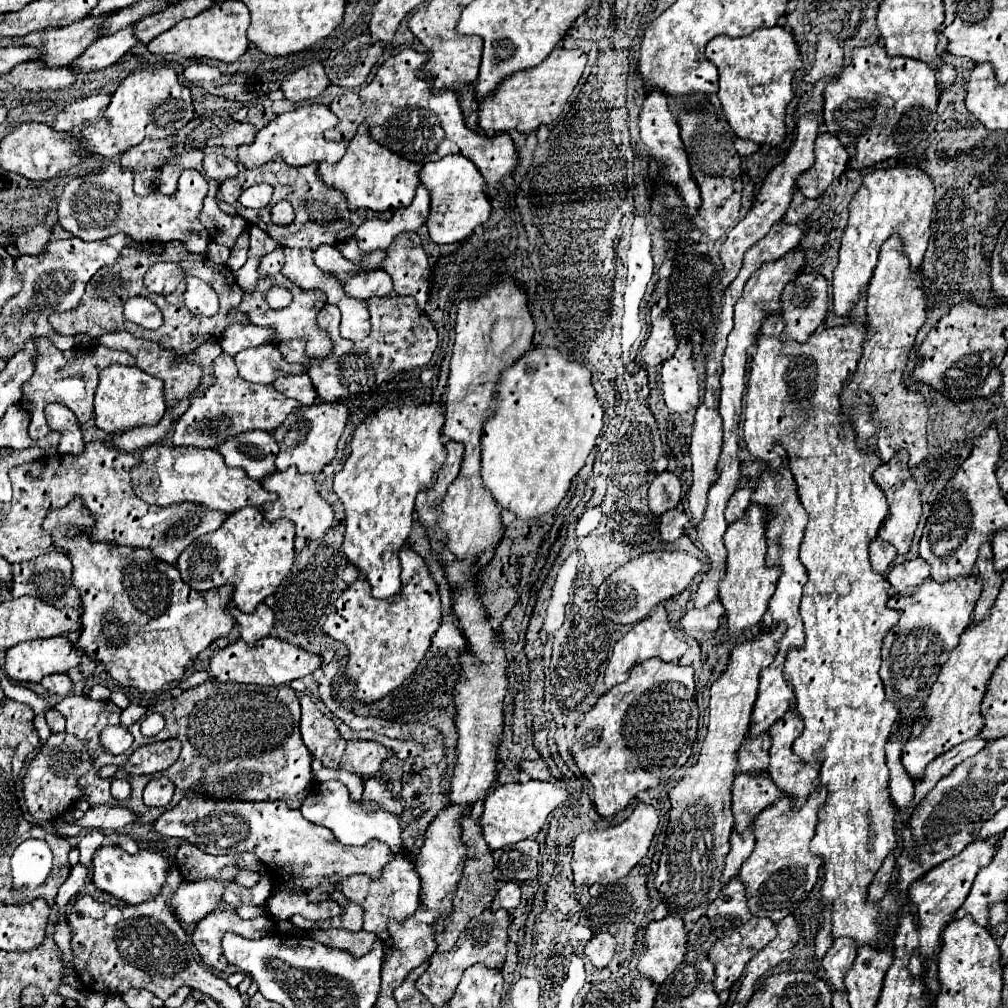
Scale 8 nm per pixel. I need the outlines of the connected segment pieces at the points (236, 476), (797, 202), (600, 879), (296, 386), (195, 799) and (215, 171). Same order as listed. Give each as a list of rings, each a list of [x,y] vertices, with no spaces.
[[[152,444],[142,452],[140,464],[136,464],[130,474],[136,494],[144,502],[156,506],[170,506],[174,502],[198,502],[212,510],[232,514],[244,506],[262,508],[266,502],[276,500],[276,494],[264,490],[258,480],[248,478],[242,468],[228,468],[216,450]]]
[[[796,190],[794,196],[792,196],[792,202],[790,202],[788,210],[786,210],[784,222],[788,222],[788,224],[802,222],[802,220],[806,220],[816,208],[818,208],[818,200],[808,200],[800,190]]]
[[[638,804],[630,818],[626,818],[618,826],[610,826],[606,830],[582,832],[574,840],[574,884],[576,886],[592,886],[592,884],[610,884],[622,876],[626,876],[646,854],[654,832],[658,828],[658,814],[650,804]]]
[[[294,374],[280,376],[280,378],[276,378],[272,382],[272,386],[278,392],[282,392],[284,396],[298,400],[302,406],[308,406],[312,402],[318,402],[316,390],[312,390],[312,382],[310,382],[310,378],[306,374],[302,374],[302,376],[294,376]]]
[[[186,792],[186,796],[178,802],[178,806],[174,806],[172,810],[166,810],[156,822],[154,822],[154,830],[162,836],[174,836],[180,840],[186,840],[194,846],[198,846],[202,852],[208,854],[230,854],[232,850],[240,848],[242,852],[254,852],[258,856],[260,862],[266,862],[266,866],[272,872],[292,872],[292,882],[304,890],[312,890],[318,886],[320,880],[328,878],[332,882],[346,878],[346,876],[354,876],[354,874],[368,874],[368,876],[380,876],[382,868],[386,862],[390,862],[394,858],[392,850],[388,850],[388,846],[372,840],[364,846],[344,846],[340,842],[336,842],[334,834],[324,828],[324,826],[316,826],[308,820],[302,818],[300,810],[292,810],[288,808],[284,802],[240,802],[240,800],[218,800],[218,798],[210,798],[196,792]]]
[[[206,152],[204,172],[206,172],[206,176],[214,178],[216,182],[224,182],[224,180],[228,180],[228,178],[234,178],[240,170],[238,170],[238,166],[236,166],[232,160],[228,160],[224,154]]]

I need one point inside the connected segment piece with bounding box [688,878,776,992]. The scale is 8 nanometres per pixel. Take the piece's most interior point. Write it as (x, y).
(729, 935)

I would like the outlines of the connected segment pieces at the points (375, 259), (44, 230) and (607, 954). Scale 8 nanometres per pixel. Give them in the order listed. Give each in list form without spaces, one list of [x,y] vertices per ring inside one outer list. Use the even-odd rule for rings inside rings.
[[[376,250],[376,252],[366,254],[364,260],[362,260],[362,264],[358,268],[362,268],[362,270],[378,270],[382,260],[384,260],[384,250]]]
[[[46,224],[36,226],[34,230],[30,230],[28,234],[18,238],[16,248],[20,250],[20,254],[40,254],[44,250],[44,246],[48,244],[50,236],[52,236],[52,230]]]
[[[596,934],[588,944],[584,954],[590,958],[590,962],[596,968],[604,968],[608,966],[608,962],[614,958],[616,954],[616,940],[612,934]]]

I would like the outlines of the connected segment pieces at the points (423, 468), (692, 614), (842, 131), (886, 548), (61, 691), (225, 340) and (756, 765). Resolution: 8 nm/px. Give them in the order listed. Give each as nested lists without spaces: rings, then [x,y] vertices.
[[[408,396],[386,402],[356,428],[352,454],[334,476],[334,492],[346,508],[344,552],[370,580],[374,598],[390,598],[400,590],[398,550],[412,530],[414,498],[422,488],[434,484],[436,472],[446,458],[446,448],[440,440],[442,424],[442,404],[416,404]]]
[[[720,600],[712,602],[712,606],[704,610],[688,610],[680,620],[684,630],[700,630],[700,632],[716,632],[720,626],[720,618],[724,616],[724,606]]]
[[[872,44],[856,48],[852,62],[838,78],[828,80],[824,90],[824,124],[850,150],[850,168],[862,170],[914,150],[920,140],[934,132],[938,106],[936,72],[920,60],[890,58],[886,48]]]
[[[876,538],[870,544],[870,562],[878,574],[886,574],[886,570],[894,562],[894,558],[896,558],[896,548],[892,544],[884,542],[882,538]]]
[[[50,674],[50,676],[42,678],[40,684],[54,696],[66,696],[72,690],[72,682],[66,674]]]
[[[232,324],[220,338],[220,344],[222,344],[222,350],[228,352],[228,354],[238,354],[240,350],[244,348],[250,348],[250,346],[260,346],[260,344],[266,344],[270,342],[274,332],[270,332],[270,328],[260,328],[260,326],[254,326],[254,324],[248,324],[248,326],[240,326],[240,324]]]
[[[762,734],[756,740],[746,738],[740,748],[740,754],[738,754],[738,772],[768,774],[768,750],[770,750],[768,734]]]

